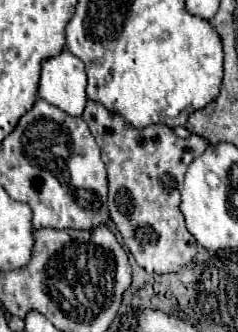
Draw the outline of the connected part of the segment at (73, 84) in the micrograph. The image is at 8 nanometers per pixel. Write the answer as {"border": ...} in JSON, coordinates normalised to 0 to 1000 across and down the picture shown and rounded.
{"border":[[[290,151],[181,181],[164,289],[298,349],[340,349],[357,331],[357,199]]]}

